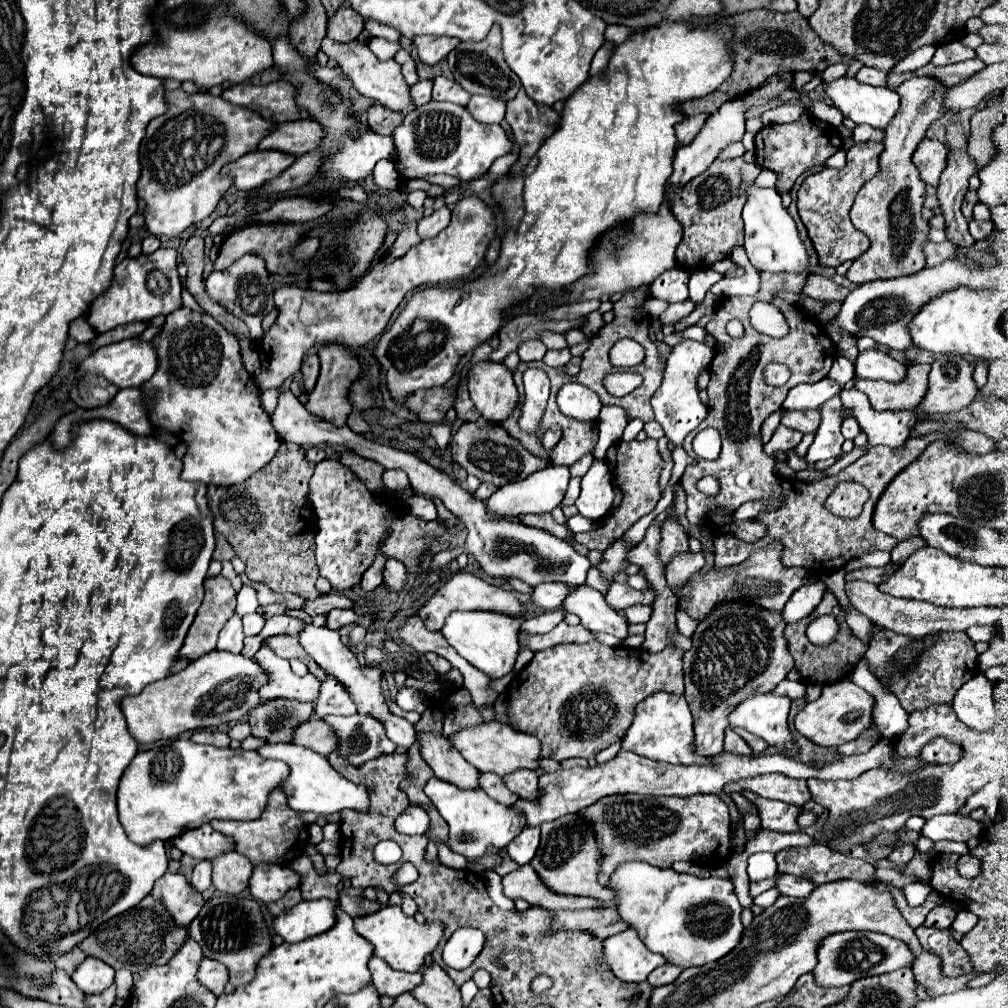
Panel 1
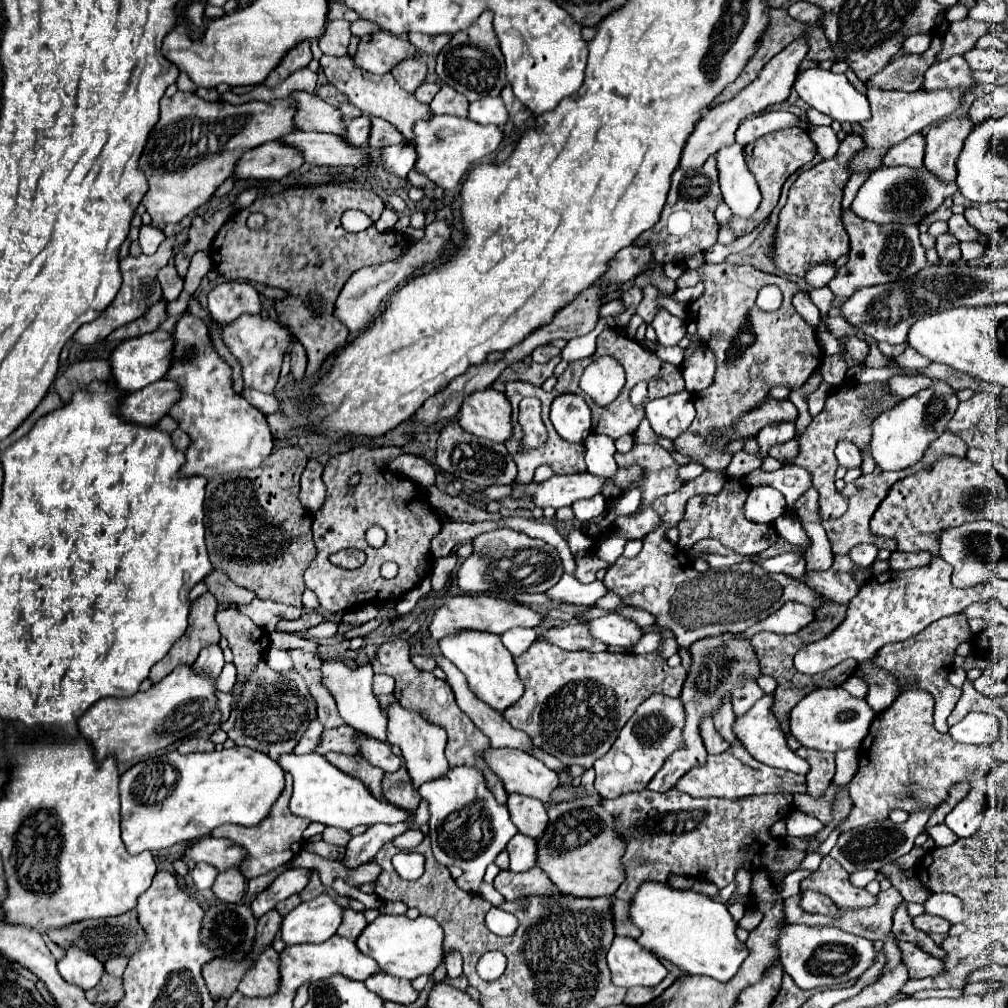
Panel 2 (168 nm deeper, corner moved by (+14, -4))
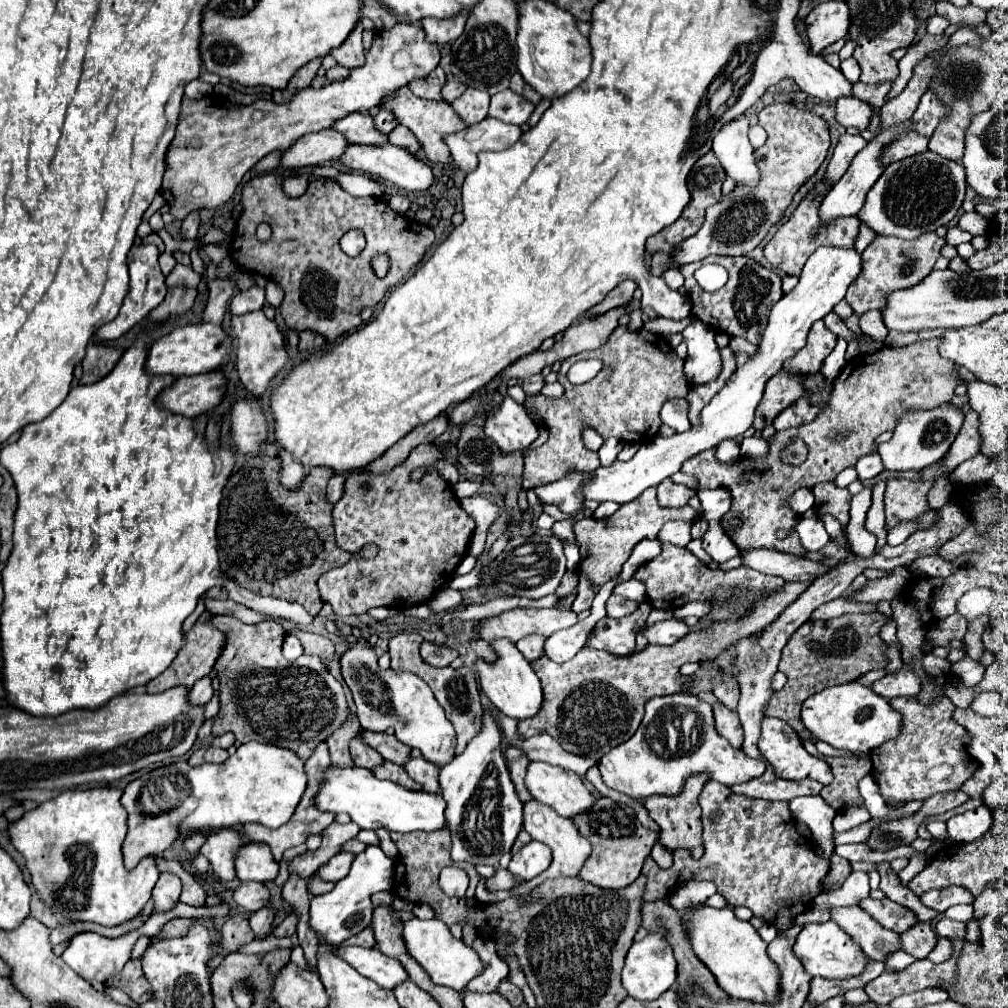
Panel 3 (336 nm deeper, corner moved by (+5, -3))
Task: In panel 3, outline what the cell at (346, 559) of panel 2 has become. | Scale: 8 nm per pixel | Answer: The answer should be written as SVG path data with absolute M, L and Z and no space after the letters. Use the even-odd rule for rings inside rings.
M257 455L247 459L241 469L229 477L219 505L219 565L221 571L241 587L259 595L299 603L315 617L323 605L317 579L333 567L343 567L357 555L339 549L335 543L331 525L333 505L325 499L325 487L333 471L315 467L315 471L299 483L297 491L287 491L287 487L279 483L279 471L279 457Z

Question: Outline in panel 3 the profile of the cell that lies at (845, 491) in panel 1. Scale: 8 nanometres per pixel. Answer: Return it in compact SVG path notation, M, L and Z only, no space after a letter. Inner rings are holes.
M931 339L931 341L919 341L919 343L913 343L913 345L907 345L907 347L883 347L875 353L865 353L865 355L859 355L857 359L859 361L849 361L843 371L839 373L839 377L833 381L833 391L831 391L831 397L827 401L827 405L821 409L821 413L817 415L815 421L807 423L807 425L801 425L797 429L787 429L787 431L779 431L773 441L769 441L769 447L771 447L771 453L767 459L739 459L737 463L733 465L723 465L715 459L715 449L707 449L707 451L701 451L699 455L693 455L689 457L683 467L681 467L681 473L687 473L687 475L693 475L697 479L697 485L699 489L715 489L715 487L727 487L733 495L733 505L731 509L721 518L721 525L727 532L727 521L731 517L741 517L743 519L743 525L733 533L733 543L737 547L771 547L771 549L777 549L777 551L785 551L785 553L793 553L793 555L803 555L803 547L797 539L797 534L791 531L791 527L797 523L797 515L791 510L791 508L785 503L785 497L791 495L795 489L799 487L813 487L815 483L821 483L821 481L833 481L843 469L847 467L853 467L855 461L861 457L861 455L867 455L867 453L877 453L877 437L885 431L893 431L895 429L895 421L897 417L905 411L905 409L931 409L931 407L937 407L939 403L945 403L945 401L951 401L953 397L953 389L957 387L957 379L953 377L955 375L955 369L953 369L953 363L949 359L943 359L937 351L939 347L939 339ZM793 439L803 439L807 449L809 449L809 455L807 459L801 463L801 465L789 465L789 463L783 463L781 461L781 451L793 441ZM780 529L786 529L792 532L787 535L785 539L779 539L777 537L777 531Z

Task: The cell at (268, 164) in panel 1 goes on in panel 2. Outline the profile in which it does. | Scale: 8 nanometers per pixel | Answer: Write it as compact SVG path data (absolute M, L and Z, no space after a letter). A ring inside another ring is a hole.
M274 140L274 142L266 142L250 152L246 152L242 156L242 162L236 164L236 176L238 178L254 178L254 180L280 180L284 176L288 176L290 172L298 170L304 164L304 156L298 148L288 146L282 140Z

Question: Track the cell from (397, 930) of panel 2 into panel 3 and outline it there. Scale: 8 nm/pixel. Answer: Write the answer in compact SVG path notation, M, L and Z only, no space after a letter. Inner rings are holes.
M417 917L403 921L403 941L407 947L407 953L427 971L427 975L431 977L433 983L437 985L445 985L451 987L455 991L463 991L467 987L467 983L485 969L485 963L479 959L479 955L467 947L463 941L453 939L453 935L449 933L449 927L439 921L439 919L429 919L429 921L421 921Z

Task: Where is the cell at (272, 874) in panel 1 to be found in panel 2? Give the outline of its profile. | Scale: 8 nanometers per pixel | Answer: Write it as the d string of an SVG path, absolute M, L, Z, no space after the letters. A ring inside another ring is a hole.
M294 868L290 872L284 872L284 876L274 880L274 884L266 892L262 892L262 896L258 896L258 900L252 902L254 918L258 920L262 914L270 912L278 902L286 900L292 894L302 892L304 886L310 882L310 874L312 874L312 870L306 870L306 868Z

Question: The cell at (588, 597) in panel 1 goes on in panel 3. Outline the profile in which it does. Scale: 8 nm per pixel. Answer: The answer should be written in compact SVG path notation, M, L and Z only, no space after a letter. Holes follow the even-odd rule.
M669 619L669 621L657 621L653 625L643 625L635 633L643 635L649 641L649 645L673 645L677 639L689 633L689 627L683 621Z

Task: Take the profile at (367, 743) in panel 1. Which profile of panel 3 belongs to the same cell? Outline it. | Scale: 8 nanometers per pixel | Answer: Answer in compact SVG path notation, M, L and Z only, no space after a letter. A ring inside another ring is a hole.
M411 757L403 765L403 769L407 771L407 775L411 775L411 779L421 783L425 791L429 791L429 793L437 793L439 791L439 781L437 781L439 767L433 767L423 757Z

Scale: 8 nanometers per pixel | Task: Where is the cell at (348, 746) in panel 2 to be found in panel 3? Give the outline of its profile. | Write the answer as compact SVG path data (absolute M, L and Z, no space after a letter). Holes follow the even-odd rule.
M363 731L361 733L361 739L373 747L385 761L391 761L391 763L397 763L397 765L403 765L407 759L409 759L409 747L399 743L393 735L387 735L387 733L373 733L373 731Z

